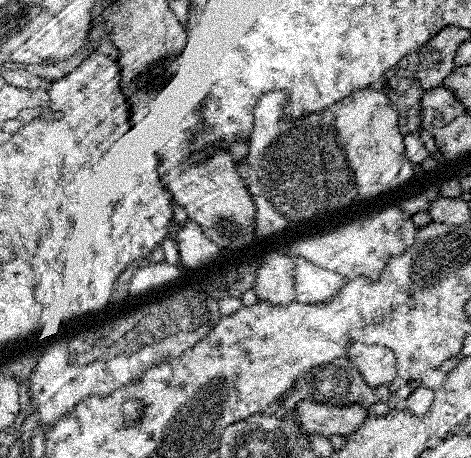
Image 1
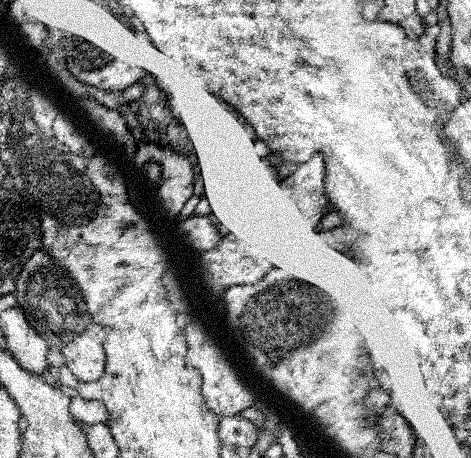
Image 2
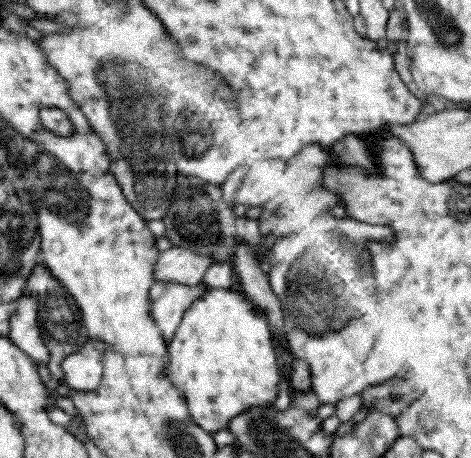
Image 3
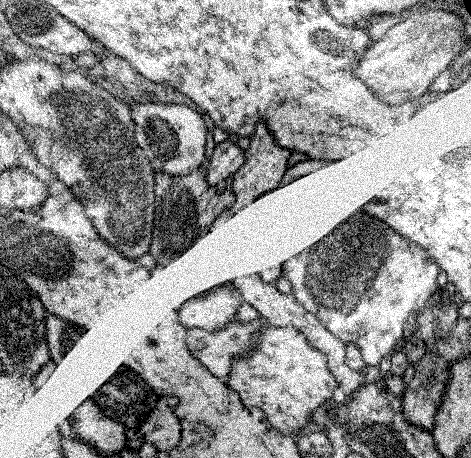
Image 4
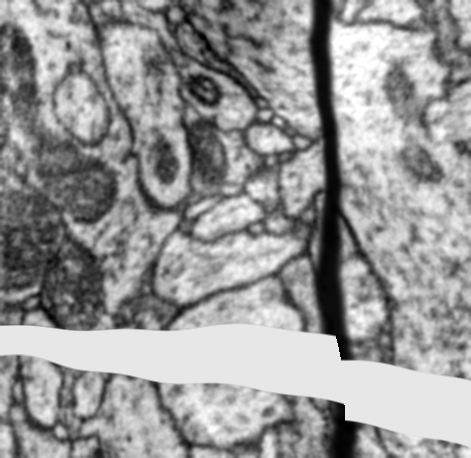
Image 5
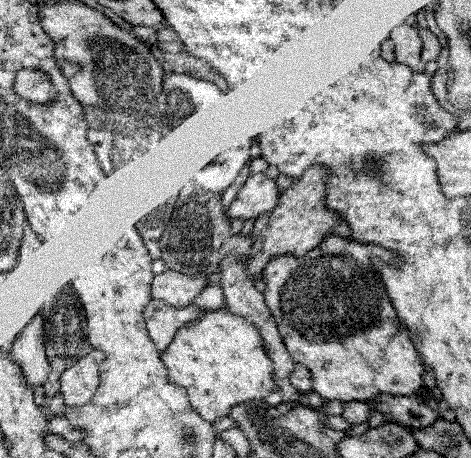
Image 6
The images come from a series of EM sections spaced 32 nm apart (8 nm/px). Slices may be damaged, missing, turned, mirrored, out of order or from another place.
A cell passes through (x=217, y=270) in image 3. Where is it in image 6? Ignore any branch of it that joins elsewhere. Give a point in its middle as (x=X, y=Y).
(x=212, y=299)

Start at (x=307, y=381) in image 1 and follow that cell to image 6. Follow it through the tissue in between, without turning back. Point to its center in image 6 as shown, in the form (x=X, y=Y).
(x=66, y=327)

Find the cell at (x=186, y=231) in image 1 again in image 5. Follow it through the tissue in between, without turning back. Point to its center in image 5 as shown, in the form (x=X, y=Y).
(x=265, y=138)

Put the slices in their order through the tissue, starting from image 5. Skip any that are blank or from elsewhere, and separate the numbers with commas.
5, 2, 4, 6, 3, 1

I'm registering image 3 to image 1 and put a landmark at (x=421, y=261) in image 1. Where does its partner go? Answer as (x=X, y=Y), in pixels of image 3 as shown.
(x=176, y=426)

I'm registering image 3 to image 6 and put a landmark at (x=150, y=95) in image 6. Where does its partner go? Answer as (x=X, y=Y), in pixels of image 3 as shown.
(x=165, y=119)

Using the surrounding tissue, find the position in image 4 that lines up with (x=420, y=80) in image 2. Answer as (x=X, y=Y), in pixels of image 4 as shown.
(x=326, y=38)

